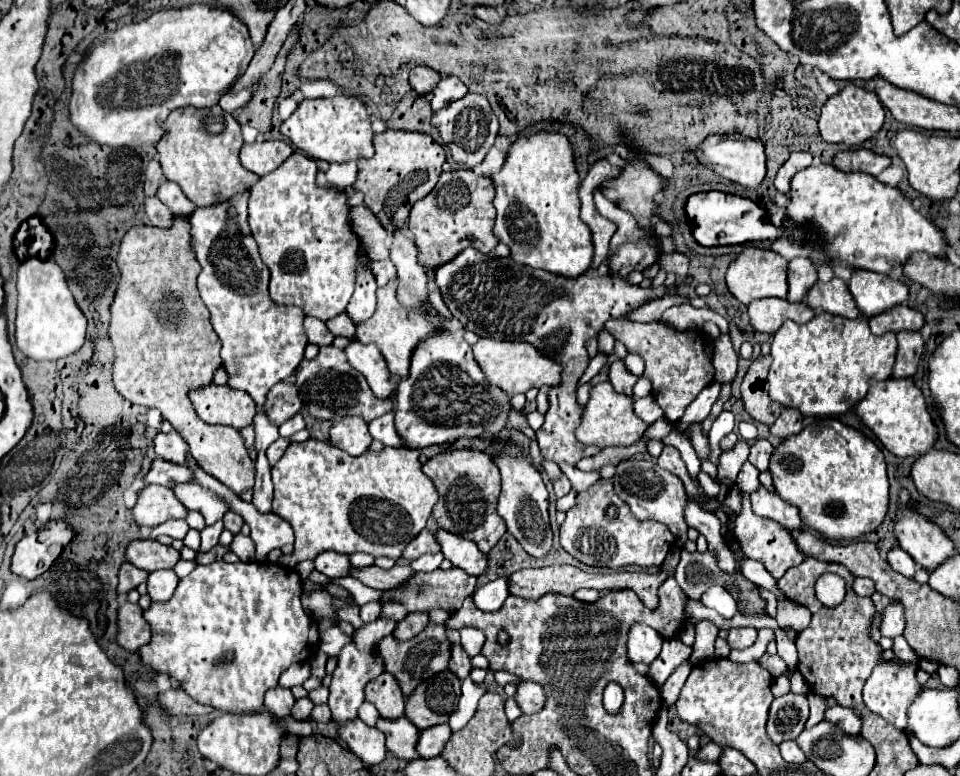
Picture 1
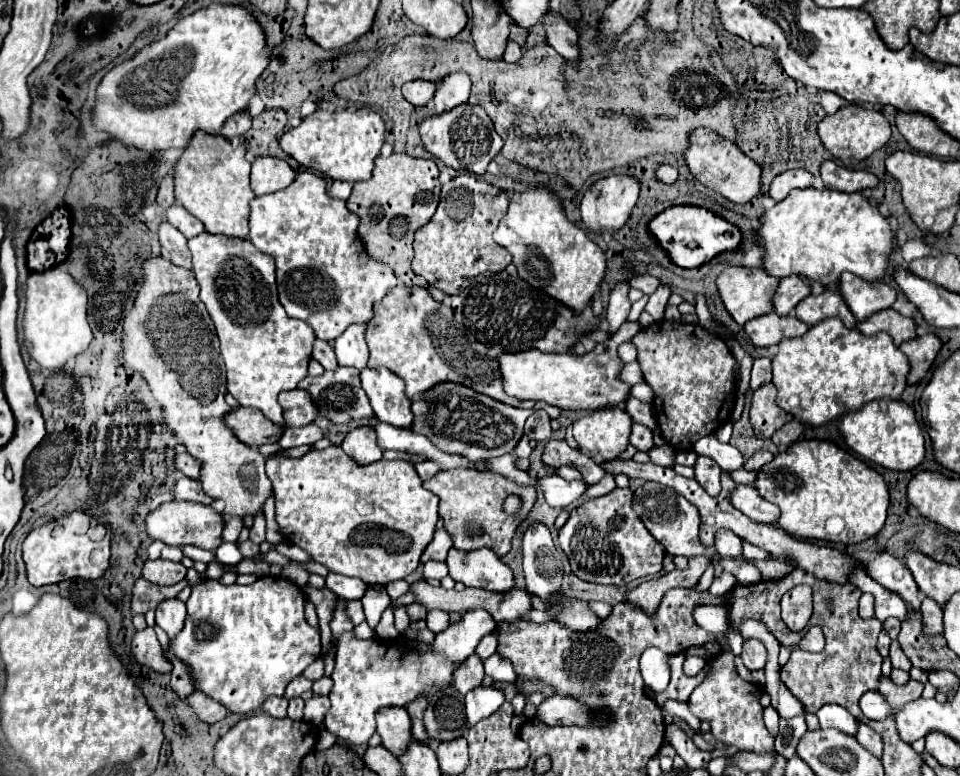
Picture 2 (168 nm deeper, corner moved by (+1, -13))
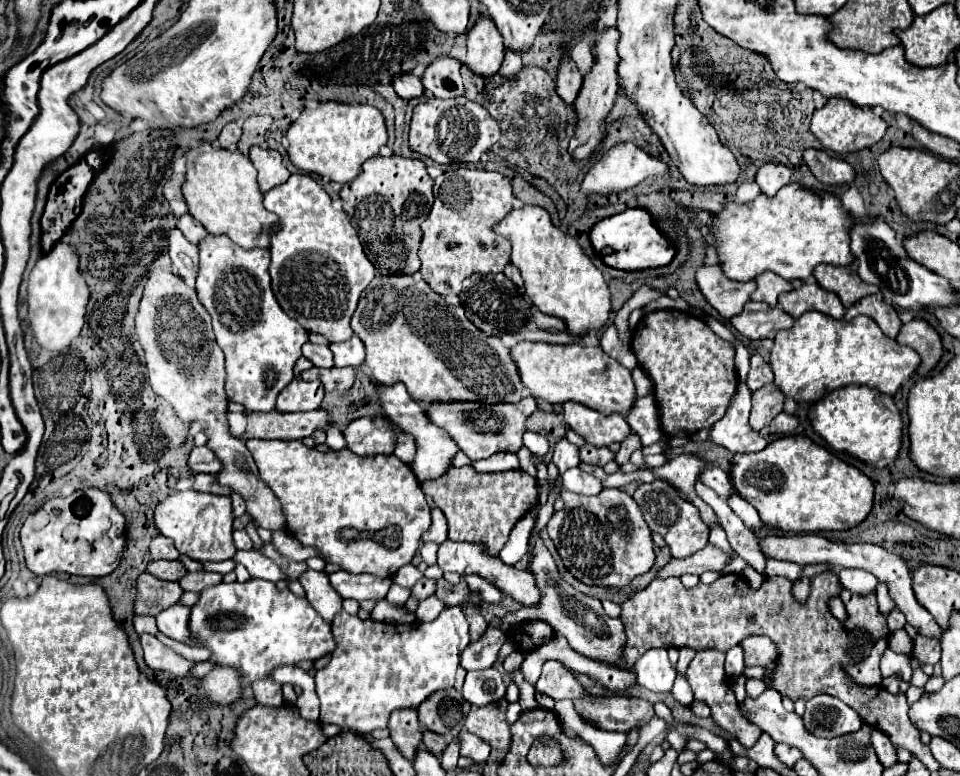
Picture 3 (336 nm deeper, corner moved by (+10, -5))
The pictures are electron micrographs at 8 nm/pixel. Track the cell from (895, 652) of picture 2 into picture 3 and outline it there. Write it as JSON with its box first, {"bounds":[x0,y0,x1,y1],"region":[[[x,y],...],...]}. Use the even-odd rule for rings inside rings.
{"bounds":[880,649,912,681],"region":[[[886,649],[884,655],[882,655],[882,661],[880,661],[880,671],[882,671],[882,677],[894,675],[894,673],[902,673],[902,679],[910,681],[912,679],[910,657],[904,657],[904,655],[894,653],[892,649]]]}

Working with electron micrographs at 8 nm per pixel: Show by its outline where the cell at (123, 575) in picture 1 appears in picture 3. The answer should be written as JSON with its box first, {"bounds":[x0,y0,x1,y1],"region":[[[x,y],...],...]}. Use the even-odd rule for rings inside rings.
{"bounds":[134,571,182,617],"region":[[[144,571],[136,579],[134,613],[154,617],[156,613],[160,613],[160,609],[178,603],[180,595],[182,595],[182,587],[176,581],[160,581]]]}

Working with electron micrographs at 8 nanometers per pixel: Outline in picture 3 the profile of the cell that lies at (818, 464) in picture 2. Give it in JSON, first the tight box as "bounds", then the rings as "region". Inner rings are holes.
{"bounds":[732,435,874,533],"region":[[[804,435],[774,439],[762,451],[734,455],[732,481],[736,493],[752,503],[766,525],[788,533],[852,529],[872,511],[874,481]]]}

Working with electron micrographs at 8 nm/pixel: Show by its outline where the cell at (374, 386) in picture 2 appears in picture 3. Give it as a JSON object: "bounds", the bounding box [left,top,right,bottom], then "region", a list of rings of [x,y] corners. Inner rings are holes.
{"bounds":[374,383,458,481],"region":[[[394,383],[394,385],[374,385],[376,393],[378,393],[378,401],[380,401],[380,407],[384,411],[384,415],[398,427],[402,429],[404,433],[410,433],[414,435],[416,439],[416,447],[418,447],[418,453],[416,453],[416,459],[412,463],[412,471],[414,475],[418,477],[418,481],[424,481],[424,479],[432,479],[432,477],[440,477],[440,473],[444,473],[444,469],[450,467],[450,459],[456,455],[458,451],[458,445],[448,437],[448,433],[444,433],[442,429],[438,429],[436,425],[432,425],[426,415],[424,415],[424,403],[416,403],[412,397],[408,397],[408,391],[402,383]]]}

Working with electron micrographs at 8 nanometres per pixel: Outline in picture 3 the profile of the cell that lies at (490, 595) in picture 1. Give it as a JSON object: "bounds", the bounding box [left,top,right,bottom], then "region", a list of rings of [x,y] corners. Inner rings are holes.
{"bounds":[316,607,470,735],"region":[[[446,607],[432,623],[388,625],[372,619],[358,619],[340,611],[332,621],[336,649],[332,661],[316,671],[316,693],[320,697],[320,723],[334,723],[344,731],[370,735],[374,729],[384,729],[394,709],[418,707],[428,695],[454,685],[454,673],[460,665],[460,653],[470,643],[468,617],[462,607]]]}

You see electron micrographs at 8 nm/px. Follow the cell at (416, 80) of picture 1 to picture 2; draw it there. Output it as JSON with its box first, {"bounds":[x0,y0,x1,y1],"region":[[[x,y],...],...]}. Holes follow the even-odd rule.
{"bounds":[403,81,435,107],"region":[[[409,81],[403,85],[403,97],[413,105],[413,107],[423,107],[429,105],[435,95],[435,83],[429,81]]]}

